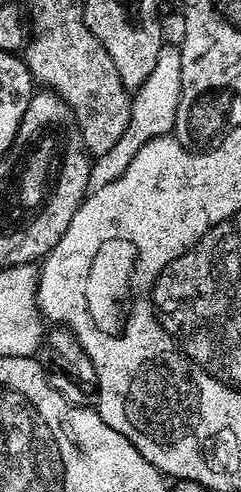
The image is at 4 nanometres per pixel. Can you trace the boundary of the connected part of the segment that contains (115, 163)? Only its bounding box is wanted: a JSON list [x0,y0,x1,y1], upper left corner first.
[89,46,181,190]

